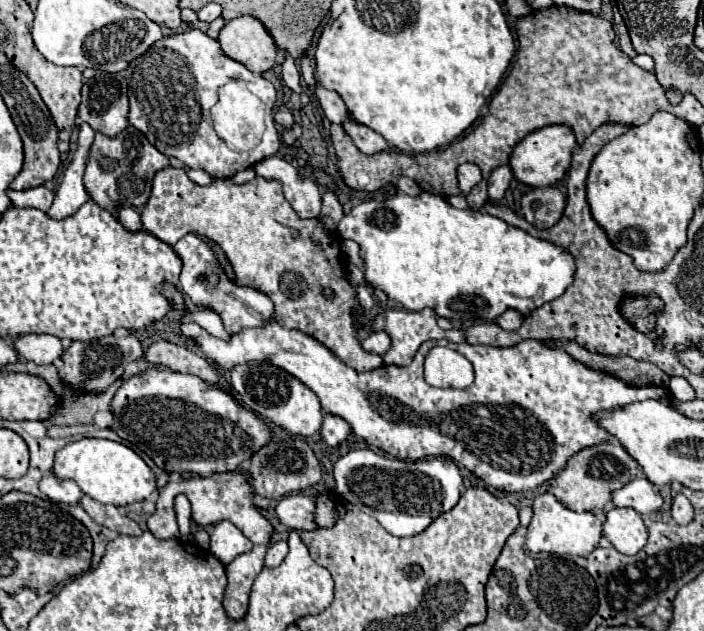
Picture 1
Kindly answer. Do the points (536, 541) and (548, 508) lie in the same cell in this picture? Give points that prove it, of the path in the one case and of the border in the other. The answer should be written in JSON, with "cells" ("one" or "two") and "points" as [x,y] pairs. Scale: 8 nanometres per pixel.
{"cells":"one","points":[[544,524]]}

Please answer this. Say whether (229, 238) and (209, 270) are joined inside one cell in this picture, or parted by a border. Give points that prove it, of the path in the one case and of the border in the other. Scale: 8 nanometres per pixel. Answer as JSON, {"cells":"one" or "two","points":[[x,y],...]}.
{"cells":"two","points":[[233,280],[234,284],[238,286],[255,288],[260,290],[260,292],[264,292],[273,302],[275,316]]}

